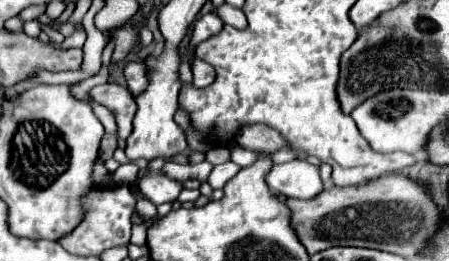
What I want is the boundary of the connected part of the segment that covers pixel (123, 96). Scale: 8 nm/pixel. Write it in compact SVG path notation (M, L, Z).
M99 85L91 91L91 97L105 105L107 109L115 111L117 119L117 133L121 139L127 139L133 129L133 115L135 115L135 101L133 95L121 85Z

